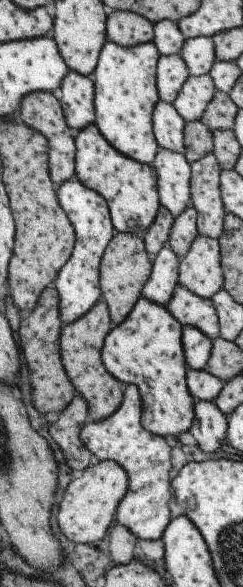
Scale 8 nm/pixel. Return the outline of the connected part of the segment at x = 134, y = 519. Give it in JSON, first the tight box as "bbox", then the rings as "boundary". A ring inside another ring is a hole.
{"bbox":[79,384,173,541],"boundary":[[[135,384],[126,386],[123,392],[123,399],[118,410],[103,421],[92,421],[86,423],[86,426],[79,434],[81,443],[92,453],[98,461],[111,460],[117,462],[127,472],[129,485],[127,493],[119,502],[116,520],[121,525],[127,526],[139,539],[148,539],[155,541],[162,538],[165,528],[172,520],[168,502],[172,498],[170,492],[171,480],[173,477],[172,469],[172,449],[163,436],[152,434],[145,429],[141,423],[143,404],[139,388]]]}

